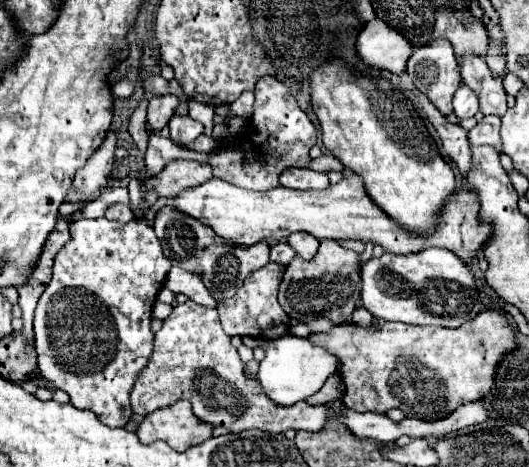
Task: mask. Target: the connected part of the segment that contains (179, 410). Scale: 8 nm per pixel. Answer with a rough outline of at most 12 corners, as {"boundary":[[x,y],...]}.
{"boundary":[[190,401],[158,409],[138,427],[142,443],[186,451],[212,437]]}

